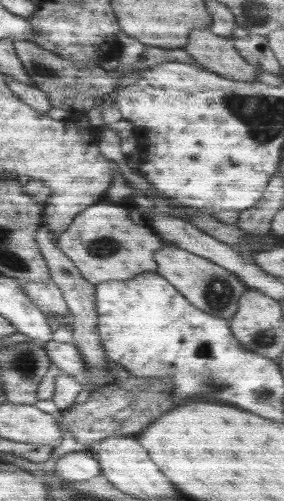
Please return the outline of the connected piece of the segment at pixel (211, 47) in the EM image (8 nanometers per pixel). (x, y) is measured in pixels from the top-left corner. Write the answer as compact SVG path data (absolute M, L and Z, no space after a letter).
M192 30L190 40L182 47L202 68L240 82L253 83L259 70L248 64L235 49L233 40L206 30Z

